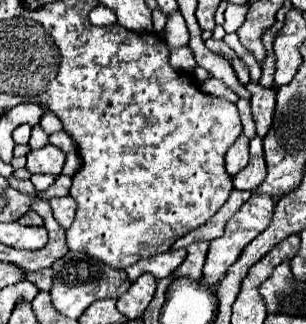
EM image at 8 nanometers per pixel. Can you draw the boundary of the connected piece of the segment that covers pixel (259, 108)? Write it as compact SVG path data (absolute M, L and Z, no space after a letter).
M248 82L246 88L252 92L252 116L256 122L258 136L266 136L272 124L274 116L274 104L276 104L276 88L264 88L258 82Z

